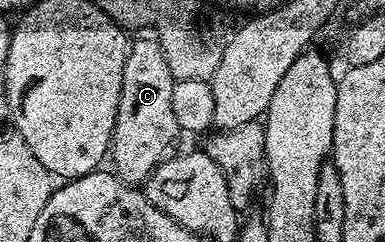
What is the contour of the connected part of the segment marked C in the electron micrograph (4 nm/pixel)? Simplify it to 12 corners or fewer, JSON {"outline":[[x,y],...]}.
{"outline":[[155,36],[131,42],[110,161],[139,186],[181,136]]}

